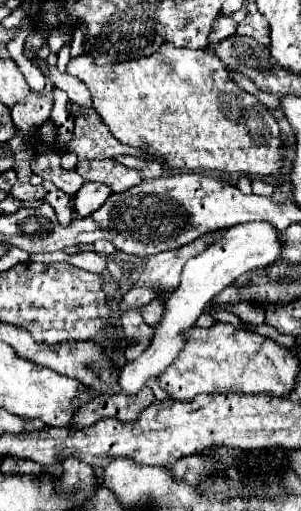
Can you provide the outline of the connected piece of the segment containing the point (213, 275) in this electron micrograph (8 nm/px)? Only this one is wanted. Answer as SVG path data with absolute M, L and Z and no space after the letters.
M240 223L238 227L226 229L224 237L210 245L204 253L198 257L192 257L182 271L182 281L176 291L172 291L170 301L166 303L164 315L160 323L154 327L154 335L150 339L148 349L132 363L126 363L120 371L118 383L122 385L122 391L126 395L136 395L148 379L156 379L178 355L178 351L184 347L184 331L194 327L194 321L200 317L204 307L210 305L210 299L222 291L222 287L228 287L234 279L240 275L254 271L258 267L268 267L272 261L280 257L282 241L278 239L278 229L272 225L262 225L262 223Z

